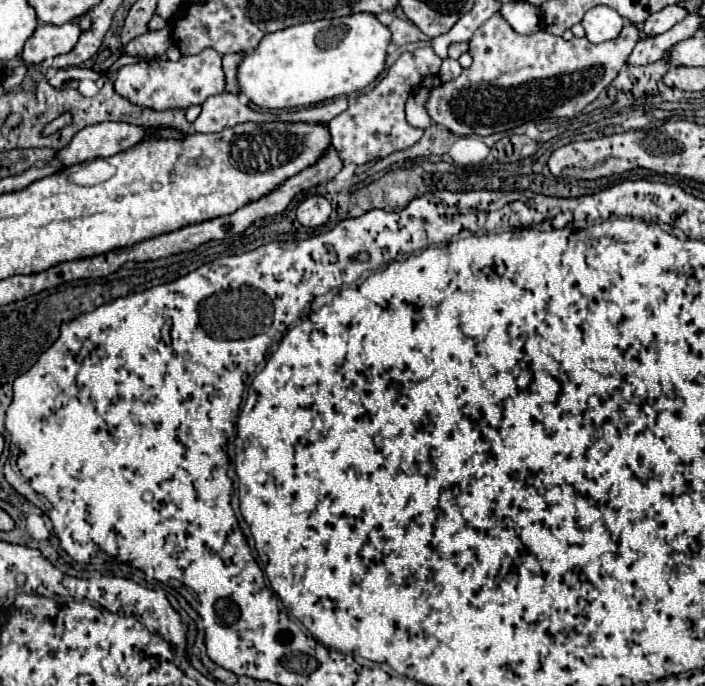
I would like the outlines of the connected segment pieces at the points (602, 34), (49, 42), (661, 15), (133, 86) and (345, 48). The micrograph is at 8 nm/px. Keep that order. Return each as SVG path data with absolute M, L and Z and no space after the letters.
M598 5L584 15L582 27L586 29L586 39L590 43L604 43L620 35L624 19L612 7Z
M76 21L64 23L60 27L38 25L36 33L24 45L24 61L26 63L42 63L54 59L58 55L66 55L76 47L82 29Z
M670 5L658 13L652 13L646 23L644 23L644 33L646 37L656 37L656 35L662 35L666 31L670 31L676 23L680 23L688 13L678 7L678 5Z
M204 49L198 55L180 57L178 61L170 59L142 59L134 65L124 65L118 71L114 89L128 97L132 103L150 109L172 109L172 107L190 107L202 105L208 97L224 91L224 73L220 63L220 53L216 49Z
M356 13L338 19L322 19L294 25L276 33L266 33L260 45L238 65L238 87L250 103L266 109L292 109L324 103L334 97L350 95L372 83L384 69L390 31L370 13Z

